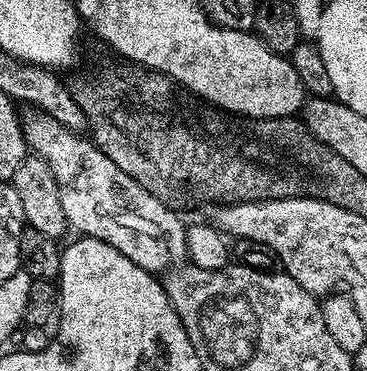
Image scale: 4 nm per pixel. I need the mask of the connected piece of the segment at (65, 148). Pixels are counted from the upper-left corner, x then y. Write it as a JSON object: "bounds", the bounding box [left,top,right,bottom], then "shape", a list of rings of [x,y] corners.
{"bounds":[21,110,187,276],"shape":[[[27,110],[21,121],[27,148],[48,161],[48,169],[52,169],[52,177],[56,177],[60,189],[64,217],[73,230],[74,227],[78,230],[79,236],[99,239],[112,245],[112,249],[120,249],[132,265],[140,265],[140,269],[151,275],[161,276],[187,262],[187,224],[182,223],[172,208],[165,207],[159,196],[132,181],[132,177],[89,138],[70,131],[43,111]]]}

